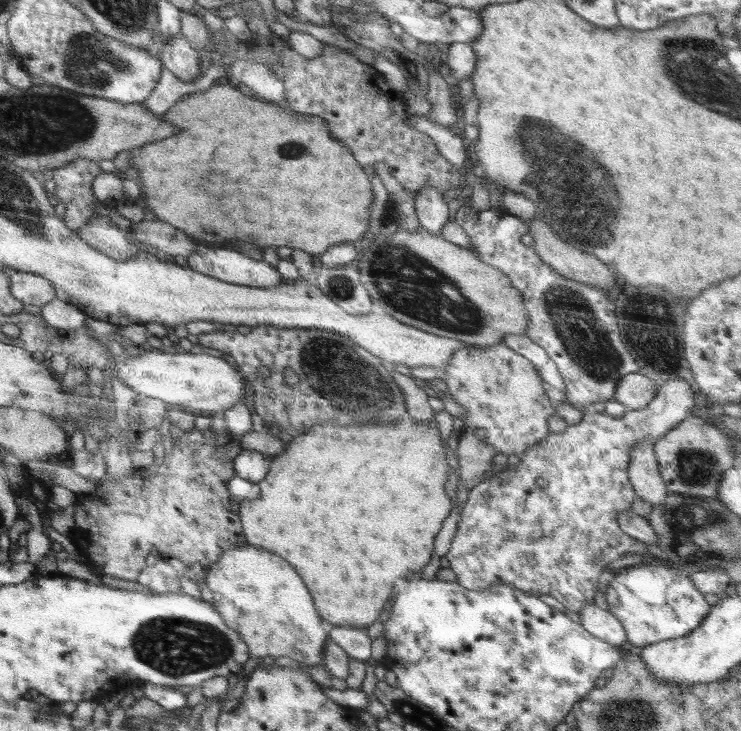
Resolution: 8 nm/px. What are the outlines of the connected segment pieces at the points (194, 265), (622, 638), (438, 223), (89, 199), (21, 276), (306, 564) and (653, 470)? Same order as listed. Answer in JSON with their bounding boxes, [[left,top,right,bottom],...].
[[186,244,290,288],[580,604,626,646],[414,184,450,236],[53,159,101,231],[10,271,57,308],[239,416,454,628],[628,442,670,506]]

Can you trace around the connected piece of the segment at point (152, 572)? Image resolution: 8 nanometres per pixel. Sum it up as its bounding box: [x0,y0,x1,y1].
[138,557,182,594]

